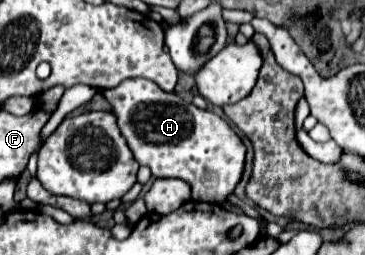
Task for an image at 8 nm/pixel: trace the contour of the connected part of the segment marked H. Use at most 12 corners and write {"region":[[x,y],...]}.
{"region":[[147,79],[105,91],[139,165],[223,205],[241,137]]}

